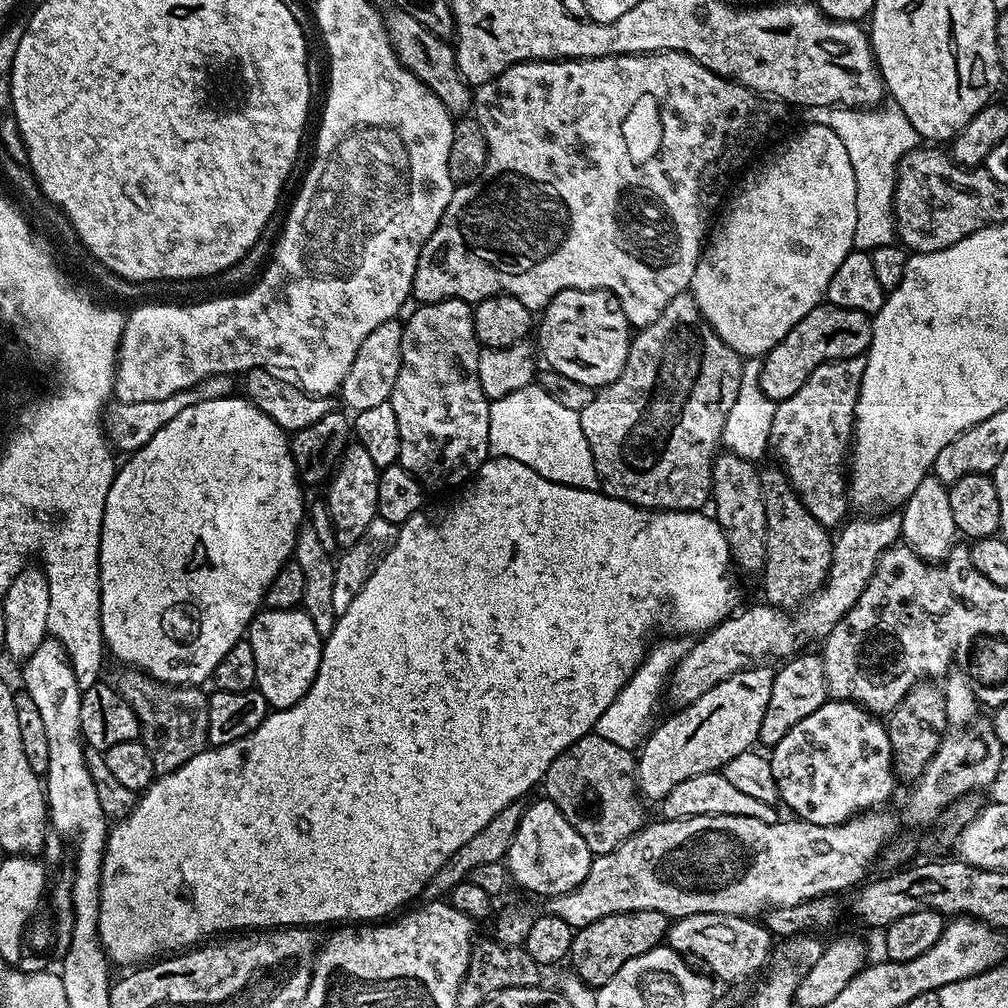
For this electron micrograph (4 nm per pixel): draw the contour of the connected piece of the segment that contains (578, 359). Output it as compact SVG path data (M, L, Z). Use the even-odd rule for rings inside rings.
M567 288L558 293L549 303L542 309L541 318L538 320L538 332L540 328L540 344L538 343L538 352L549 369L558 374L566 374L566 378L574 378L574 382L582 382L582 386L590 386L593 390L605 388L610 382L614 382L618 378L618 374L622 374L622 370L626 366L626 358L628 357L628 348L632 345L634 335L633 329L630 327L626 314L622 310L622 306L618 302L618 298L614 294L610 294L606 290L574 290Z

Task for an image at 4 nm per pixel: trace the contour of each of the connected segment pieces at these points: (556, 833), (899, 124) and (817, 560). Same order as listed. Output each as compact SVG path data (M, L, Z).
M547 798L528 804L520 819L514 841L506 857L506 867L511 879L526 890L551 898L561 896L578 887L589 874L594 854L586 846L574 826Z
M891 102L870 108L830 108L826 112L826 123L832 127L834 134L838 134L838 138L842 138L842 146L846 146L846 154L850 157L850 166L854 166L854 182L858 186L858 226L854 226L853 249L871 250L893 243L897 239L896 222L892 214L896 167L904 155L918 147L922 137L916 133L914 126L910 126L906 114L902 114L897 104Z
M783 468L759 469L762 498L766 506L766 562L763 599L785 610L795 609L824 587L832 561L833 537L798 498Z

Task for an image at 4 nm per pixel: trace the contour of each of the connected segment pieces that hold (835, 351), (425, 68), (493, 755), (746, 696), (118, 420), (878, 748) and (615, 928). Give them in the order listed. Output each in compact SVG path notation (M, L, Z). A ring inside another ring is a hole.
M827 302L820 307L810 310L802 322L798 322L763 357L760 366L760 385L766 394L766 398L774 401L790 398L790 394L802 387L802 382L814 374L819 364L825 364L831 360L845 360L855 356L864 356L872 341L872 316L858 310L846 310Z
M399 10L391 11L383 13L384 29L388 32L388 40L400 60L400 65L413 72L440 99L442 106L446 106L453 117L463 117L467 113L464 111L473 107L474 92L468 81L460 77L453 45L447 39L426 30L426 26L419 24L410 14Z
M505 456L485 460L484 465L478 469L460 494L461 496L457 500L452 500L449 504L440 504L437 508L431 508L431 506L421 508L405 524L399 525L394 546L384 555L382 562L374 570L374 574L370 574L366 586L362 586L358 598L354 598L354 602L350 602L350 610L342 613L336 621L334 630L324 640L324 653L322 662L318 666L318 674L308 693L293 708L269 711L262 726L258 726L258 730L254 730L246 738L242 738L238 742L230 742L221 748L202 751L194 758L190 758L182 767L174 769L173 772L163 773L159 778L153 780L148 791L137 799L132 812L109 831L108 845L104 847L104 865L100 875L100 942L109 961L116 963L117 960L120 964L136 966L141 962L151 961L159 954L199 945L201 942L207 941L204 939L214 935L215 932L232 932L235 928L287 930L297 926L312 926L308 924L336 924L339 920L380 922L399 913L405 906L413 903L411 900L416 895L419 897L423 893L430 878L434 878L434 874L438 874L438 870L442 870L444 863L462 845L470 842L470 838L474 838L474 834L478 834L478 830L482 830L482 826L486 826L486 822L490 822L490 818L494 818L494 814L498 814L498 810L506 810L506 806L523 801L525 799L523 796L535 784L537 787L543 781L546 770L550 770L550 762L554 762L554 758L558 758L558 754L562 754L562 750L566 750L571 744L578 742L578 738L589 735L595 729L598 718L602 718L602 714L606 714L606 706L610 706L610 702L614 702L614 698L618 698L622 686L626 686L626 682L635 674L638 665L644 661L646 655L644 639L663 620L668 620L669 626L676 631L673 633L696 632L695 634L703 634L709 628L715 628L717 624L727 620L737 611L738 605L741 603L741 601L739 602L740 592L736 589L736 580L728 573L728 567L731 569L734 564L732 547L728 545L728 539L724 531L721 530L719 522L709 513L707 516L707 511L669 512L639 508L637 504L631 504L613 496L605 496L600 490L562 486L558 482L550 482L550 478L542 478L542 474L538 474L538 470L530 470L530 466L526 466L522 462L514 462L514 458Z
M768 666L741 668L730 674L730 678L718 682L714 690L706 690L702 698L679 709L677 716L660 725L657 723L647 733L636 761L639 795L645 801L663 802L678 782L686 782L686 778L694 778L694 774L719 772L730 758L749 751L760 739L766 706L770 706L770 690L774 690L773 669Z
M231 375L211 376L192 388L170 394L170 398L160 398L154 402L117 403L116 408L109 407L106 412L107 439L117 453L139 453L140 449L148 447L148 443L156 439L156 435L162 432L167 424L172 424L174 418L178 418L178 414L182 414L182 410L186 410L186 406L194 406L203 400L233 395L237 391L238 384L237 381L235 384L232 380L235 379Z
M831 698L825 700L822 706L818 706L818 710L814 710L814 714L806 714L806 718L802 718L802 722L798 722L798 726L794 726L790 730L790 734L786 734L786 738L782 738L782 742L771 745L770 759L774 770L774 782L778 786L778 794L780 795L779 803L781 805L785 804L792 811L789 813L793 817L818 826L841 824L849 816L859 813L869 806L887 805L884 803L891 798L892 791L895 790L896 784L898 785L898 777L892 766L892 747L890 746L885 721L879 715L869 712L868 709L863 708L861 704L856 704L853 700L834 700Z
M658 910L623 912L598 918L598 922L590 922L590 926L575 933L570 953L571 971L591 988L600 988L610 982L617 970L626 962L630 962L630 958L661 947L667 937L669 923L670 918Z

